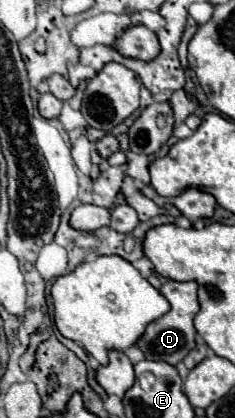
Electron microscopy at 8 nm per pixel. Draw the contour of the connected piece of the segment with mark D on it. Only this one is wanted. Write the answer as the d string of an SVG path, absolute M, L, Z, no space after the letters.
M167 280L161 288L161 294L169 300L171 312L161 316L159 320L151 322L143 334L143 338L137 342L137 346L143 350L147 360L163 360L167 364L179 364L193 348L195 348L195 328L193 318L199 312L199 300L197 300L197 282L175 282Z

